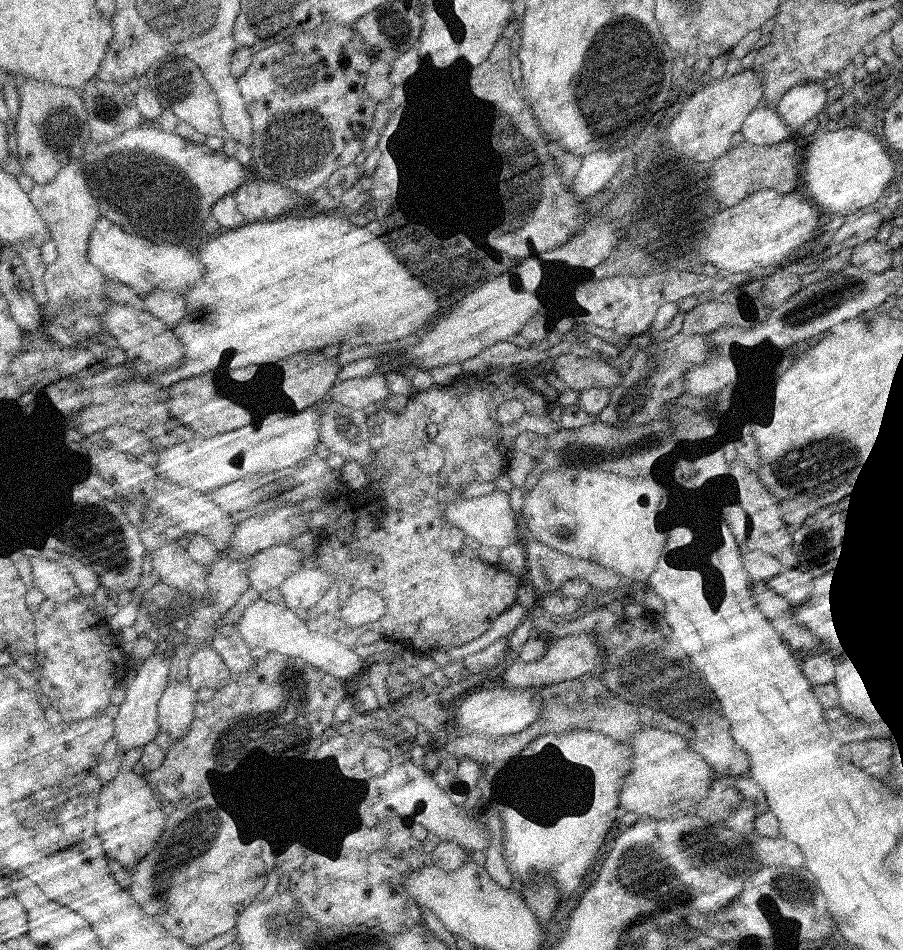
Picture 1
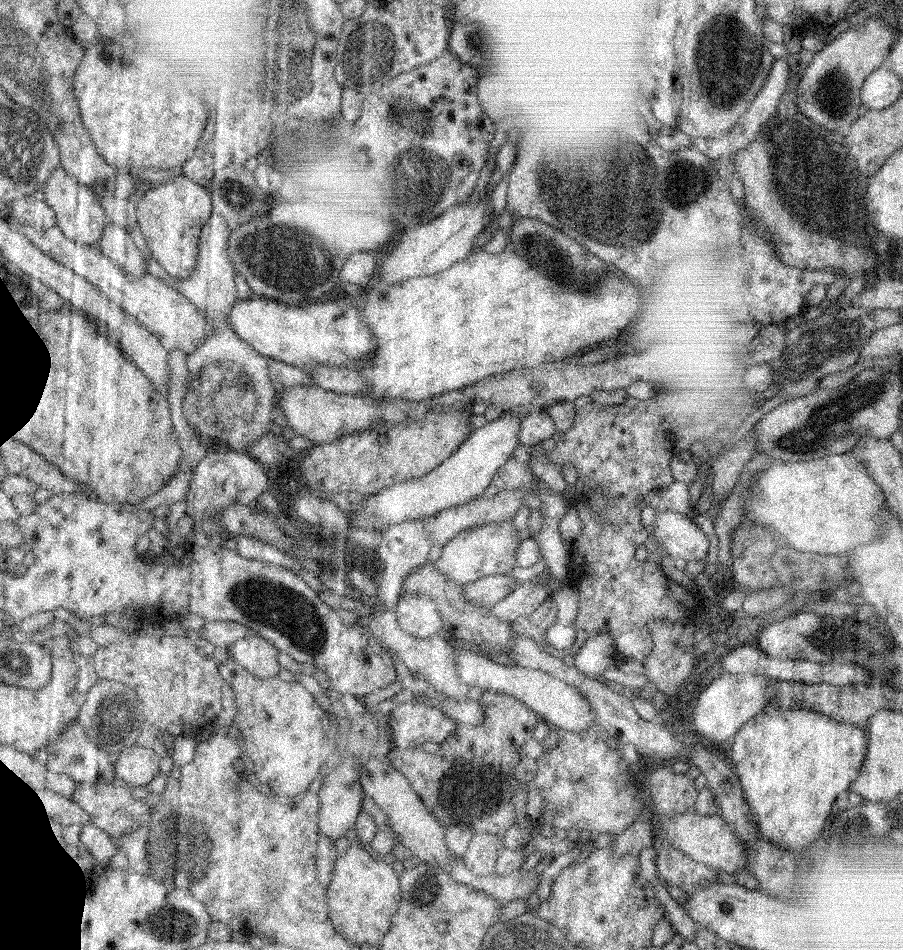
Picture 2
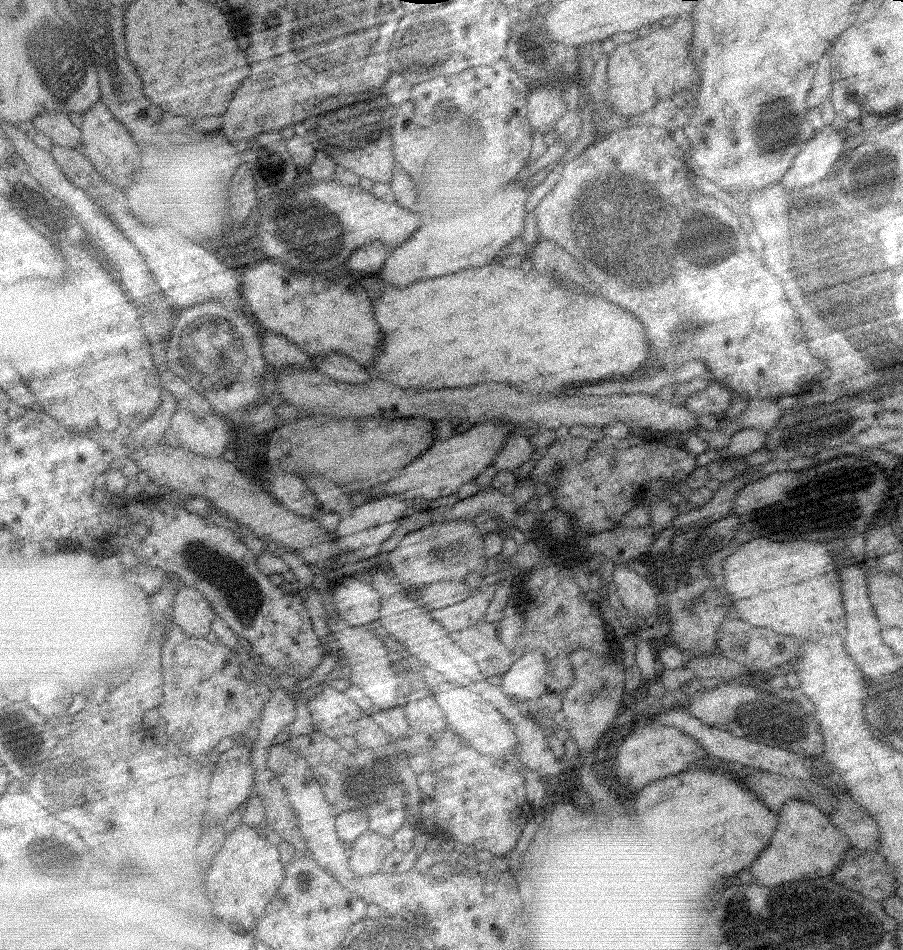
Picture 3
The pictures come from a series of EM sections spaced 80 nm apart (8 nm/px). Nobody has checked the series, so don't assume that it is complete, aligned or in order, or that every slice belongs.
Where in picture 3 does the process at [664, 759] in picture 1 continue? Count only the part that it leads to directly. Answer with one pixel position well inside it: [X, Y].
[806, 846]

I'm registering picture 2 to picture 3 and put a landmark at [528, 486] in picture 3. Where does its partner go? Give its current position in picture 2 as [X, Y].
[563, 462]

